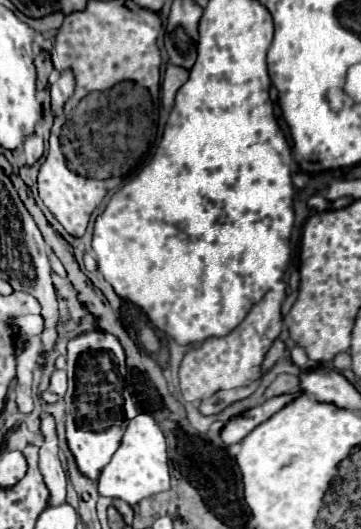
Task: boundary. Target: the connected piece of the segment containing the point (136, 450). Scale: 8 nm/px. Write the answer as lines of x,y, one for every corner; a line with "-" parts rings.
141,413
129,421
119,449
115,451
115,455
105,465
105,469
99,477
97,493
105,495
105,497
119,497
119,499
127,501
129,505
135,505
141,499
167,491
169,485
171,485
171,477
169,477
169,457
167,457
165,435
155,419
155,415

